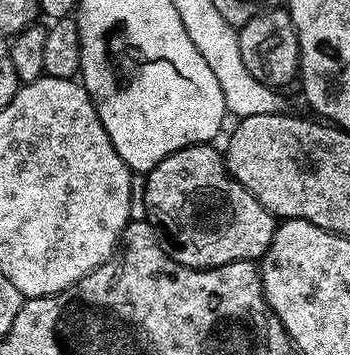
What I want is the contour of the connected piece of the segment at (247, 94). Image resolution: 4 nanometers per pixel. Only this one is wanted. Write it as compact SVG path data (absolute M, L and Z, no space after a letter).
M236 26L227 29L185 29L193 47L201 51L205 63L217 78L221 87L221 95L225 95L225 107L228 114L235 119L242 119L249 115L273 115L284 112L288 108L287 101L282 97L278 88L261 83L249 75L249 67L245 67L245 59L241 59L241 47Z

